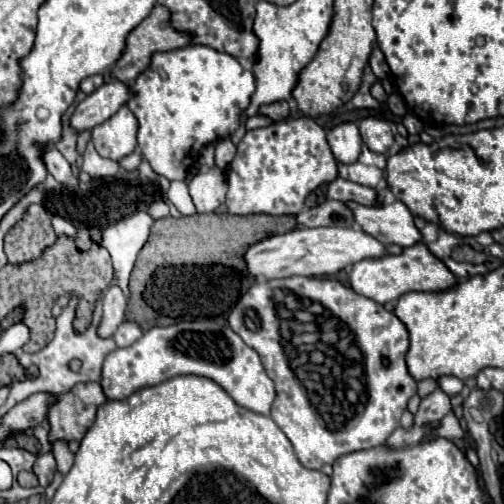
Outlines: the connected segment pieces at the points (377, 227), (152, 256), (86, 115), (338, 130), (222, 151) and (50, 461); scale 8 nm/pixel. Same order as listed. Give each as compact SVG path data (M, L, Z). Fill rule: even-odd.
M399 201L383 207L363 207L359 203L347 203L347 207L351 207L359 227L385 245L397 243L409 247L423 239L419 229L413 225L413 215Z
M189 215L189 217L163 217L151 227L151 235L139 251L139 261L135 261L129 279L129 309L125 321L131 321L141 329L167 327L179 323L179 319L207 319L221 317L227 309L249 289L253 279L247 275L243 255L249 245L269 237L271 233L289 231L295 227L295 217L281 215Z
M117 79L103 83L97 91L87 95L71 115L69 123L71 127L81 133L81 131L91 131L95 125L107 121L127 99L131 97L129 87Z
M341 123L327 135L331 151L339 163L355 163L361 153L361 135L355 123Z
M225 137L225 141L219 141L217 143L217 149L215 149L215 165L219 169L227 169L233 157L235 157L235 145Z
M53 451L37 455L37 461L33 465L33 473L39 477L39 485L47 487L55 475L55 457Z

